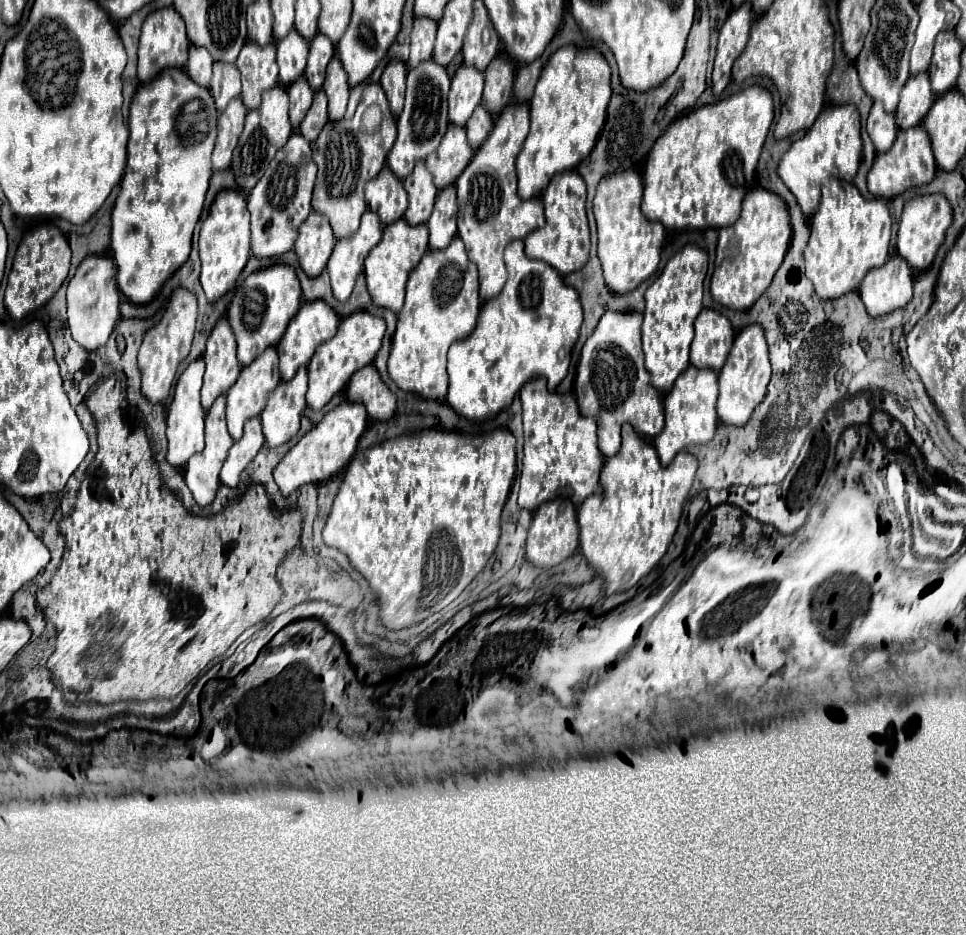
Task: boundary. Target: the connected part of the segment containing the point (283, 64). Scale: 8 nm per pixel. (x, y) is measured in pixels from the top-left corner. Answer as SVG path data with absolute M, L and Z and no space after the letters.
M292 29L284 39L276 43L278 49L278 67L280 67L280 85L290 85L298 75L304 73L308 59L308 39L304 39L296 29Z

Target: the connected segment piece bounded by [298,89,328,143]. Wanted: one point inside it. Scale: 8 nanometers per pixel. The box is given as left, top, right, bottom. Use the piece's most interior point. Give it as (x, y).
(317, 116)

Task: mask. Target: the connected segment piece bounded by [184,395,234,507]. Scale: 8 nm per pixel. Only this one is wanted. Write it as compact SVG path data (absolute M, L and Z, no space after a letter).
M220 395L214 401L214 405L210 407L210 411L206 413L206 447L200 453L192 455L188 459L188 463L186 463L186 467L184 467L186 485L188 485L192 497L194 497L194 501L198 505L204 507L214 499L214 495L216 495L216 491L220 487L218 473L220 473L220 467L222 467L222 463L226 459L226 451L232 447L232 443L234 443L234 439L226 429L226 395Z

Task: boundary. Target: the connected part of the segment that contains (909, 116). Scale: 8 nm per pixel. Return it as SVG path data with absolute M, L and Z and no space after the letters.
M926 73L908 77L896 109L898 127L908 129L920 125L926 113L930 111L932 103L934 103L934 93L930 89L930 77Z

